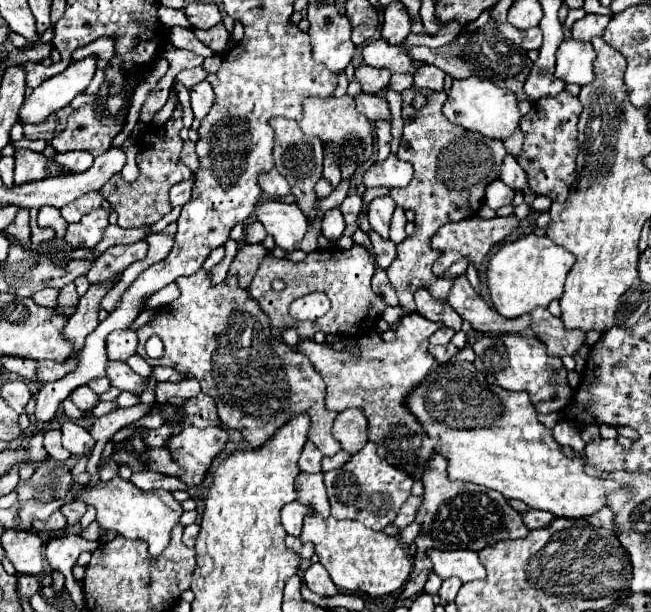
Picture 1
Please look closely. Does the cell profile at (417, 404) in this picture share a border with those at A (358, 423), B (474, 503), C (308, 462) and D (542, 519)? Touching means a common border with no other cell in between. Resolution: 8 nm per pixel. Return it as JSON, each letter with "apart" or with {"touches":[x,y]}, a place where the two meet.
{"A":"apart","B":{"touches":[468,480]},"C":"apart","D":{"touches":[544,510]}}

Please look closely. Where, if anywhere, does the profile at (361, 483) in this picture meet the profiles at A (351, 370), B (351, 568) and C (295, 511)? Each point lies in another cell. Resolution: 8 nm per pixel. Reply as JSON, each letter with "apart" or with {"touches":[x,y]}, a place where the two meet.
{"A":{"touches":[388,462]},"B":{"touches":[356,520]},"C":"apart"}

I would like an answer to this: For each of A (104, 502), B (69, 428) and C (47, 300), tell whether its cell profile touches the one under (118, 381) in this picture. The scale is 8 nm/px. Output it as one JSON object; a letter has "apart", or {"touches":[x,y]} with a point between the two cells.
{"A":"apart","B":"apart","C":"apart"}

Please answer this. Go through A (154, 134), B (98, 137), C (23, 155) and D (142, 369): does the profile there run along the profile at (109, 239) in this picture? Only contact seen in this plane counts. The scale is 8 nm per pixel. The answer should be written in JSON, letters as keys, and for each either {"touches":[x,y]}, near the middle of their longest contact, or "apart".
{"A":{"touches":[131,227]},"B":"apart","C":"apart","D":"apart"}

